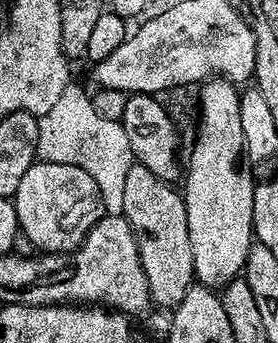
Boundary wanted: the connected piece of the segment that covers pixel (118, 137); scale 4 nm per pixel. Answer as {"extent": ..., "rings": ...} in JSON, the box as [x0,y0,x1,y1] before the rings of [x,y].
{"extent":[38,84,136,216],"rings":[[[72,84],[64,92],[64,96],[60,96],[56,108],[52,108],[52,112],[48,112],[42,117],[38,127],[40,128],[39,159],[44,162],[75,166],[88,172],[88,176],[92,176],[92,180],[96,180],[96,184],[100,188],[105,213],[110,216],[124,215],[124,188],[128,181],[128,172],[136,163],[132,148],[128,144],[128,136],[124,136],[121,121],[114,119],[113,122],[112,119],[105,118],[96,107],[90,106],[89,96],[78,87],[78,84]]]}

